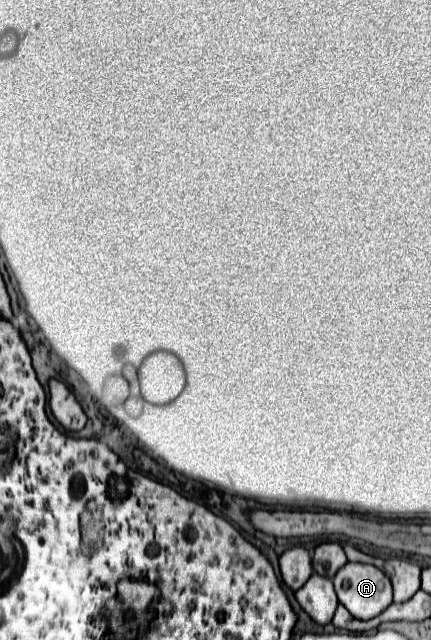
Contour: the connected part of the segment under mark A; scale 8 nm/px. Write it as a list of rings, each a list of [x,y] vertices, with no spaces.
[[[344,564],[334,576],[334,588],[340,604],[358,620],[370,620],[392,604],[392,584],[372,564]]]

